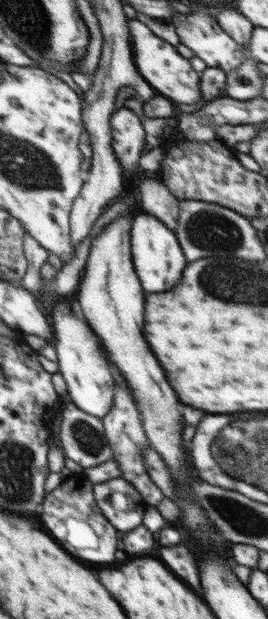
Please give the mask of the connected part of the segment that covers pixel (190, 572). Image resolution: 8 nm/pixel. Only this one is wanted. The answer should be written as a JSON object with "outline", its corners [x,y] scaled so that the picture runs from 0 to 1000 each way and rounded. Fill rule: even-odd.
{"outline":[[[664,877],[649,882],[612,882],[597,889],[597,901],[649,927],[687,934],[724,953],[746,953],[746,934],[724,897],[690,880]]]}

